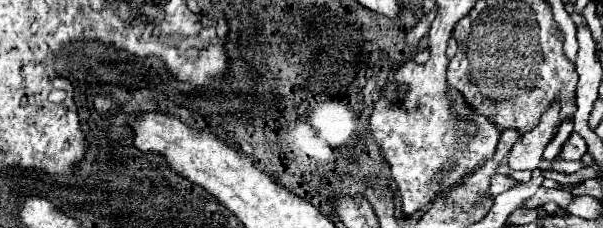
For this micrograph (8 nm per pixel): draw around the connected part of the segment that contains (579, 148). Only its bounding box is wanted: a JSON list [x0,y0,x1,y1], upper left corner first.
[557,133,587,161]

